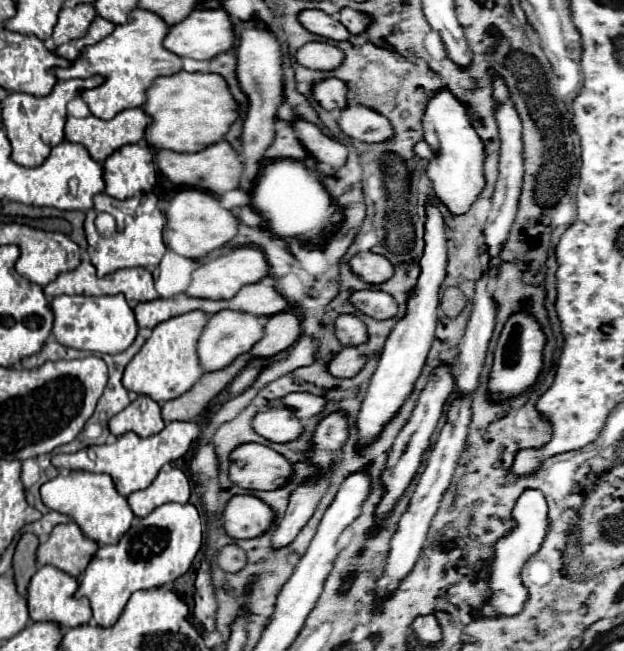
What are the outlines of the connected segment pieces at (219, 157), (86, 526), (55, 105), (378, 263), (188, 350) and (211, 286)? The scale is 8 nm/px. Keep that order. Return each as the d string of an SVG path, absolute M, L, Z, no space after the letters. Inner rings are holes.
M228 141L208 145L206 149L196 151L196 153L176 153L176 151L170 151L170 149L160 149L158 155L156 155L156 161L158 161L160 173L176 185L190 185L190 187L196 187L196 189L210 191L214 195L222 195L226 191L240 187L242 161Z
M72 471L70 475L58 475L56 479L44 483L40 487L40 493L46 507L70 515L80 525L84 535L94 539L98 545L116 543L134 521L134 513L128 505L128 499L116 491L112 477L104 473Z
M94 75L88 79L68 79L58 81L50 95L36 97L28 93L8 93L2 101L2 121L12 143L12 159L22 167L40 167L50 155L52 147L64 141L64 125L66 125L66 103L78 97L86 89L100 87L106 79L102 75Z
M358 253L350 259L352 271L370 285L382 285L394 275L394 265L376 253Z
M190 311L190 313L176 315L168 321L162 321L160 325L156 325L150 339L146 339L144 347L128 363L128 367L124 371L124 379L122 379L124 387L138 395L148 395L150 399L154 399L158 403L176 399L182 393L186 393L188 389L192 389L194 383L204 375L204 371L198 363L196 343L198 343L198 337L200 337L206 321L208 321L206 313Z
M238 247L222 257L200 263L192 273L192 283L186 289L186 293L202 299L232 299L244 285L262 281L268 275L268 271L270 271L268 261L258 247Z

